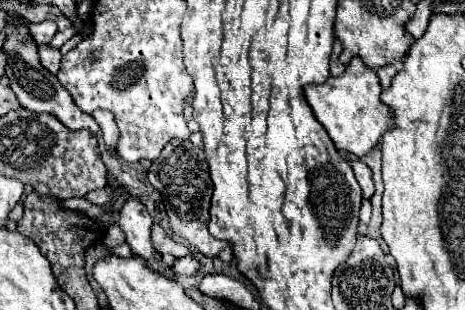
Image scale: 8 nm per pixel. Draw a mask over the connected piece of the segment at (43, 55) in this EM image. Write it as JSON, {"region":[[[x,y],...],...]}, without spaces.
{"region":[[[38,45],[38,57],[40,57],[40,63],[44,69],[48,69],[50,73],[58,73],[58,67],[60,67],[60,51],[50,47],[50,45]]]}

